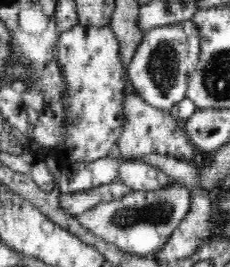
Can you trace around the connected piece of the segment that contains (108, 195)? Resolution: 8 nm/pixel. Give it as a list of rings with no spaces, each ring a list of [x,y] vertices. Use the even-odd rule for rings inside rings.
[[[116,180],[111,184],[95,187],[88,191],[77,191],[74,193],[63,194],[58,196],[59,204],[67,213],[77,216],[97,204],[113,199],[119,199],[125,193],[130,193],[132,188],[125,186],[121,181]]]

